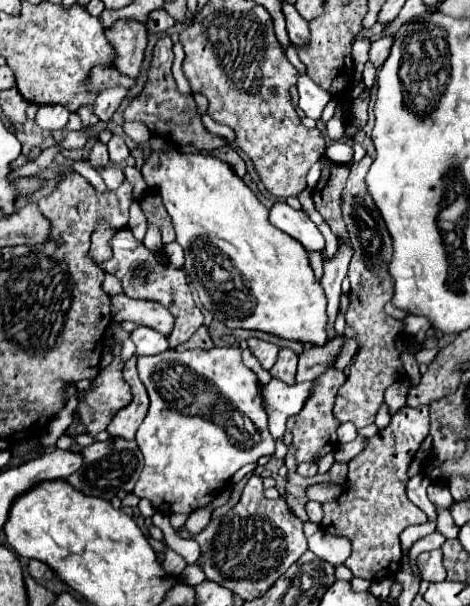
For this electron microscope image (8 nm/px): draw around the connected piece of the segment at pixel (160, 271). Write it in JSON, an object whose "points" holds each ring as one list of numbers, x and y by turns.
{"points":[[120,229,112,237,110,247,114,251,112,259,108,259,104,263,100,263,100,261,94,261,94,263,100,265,100,269,104,273,116,275,122,281,124,291,126,291,128,297,152,299,152,301,158,301,166,309,172,311,172,315,176,317,176,325,174,325,174,331,168,335,170,347,178,347,180,343,188,341,194,335,194,331,202,325,204,317,202,317,202,311,194,305,194,299,192,299,190,287,188,287,184,269,174,269,170,263,158,263,154,253,150,249,146,249,140,241,136,241,136,237,132,235,130,229]]}

